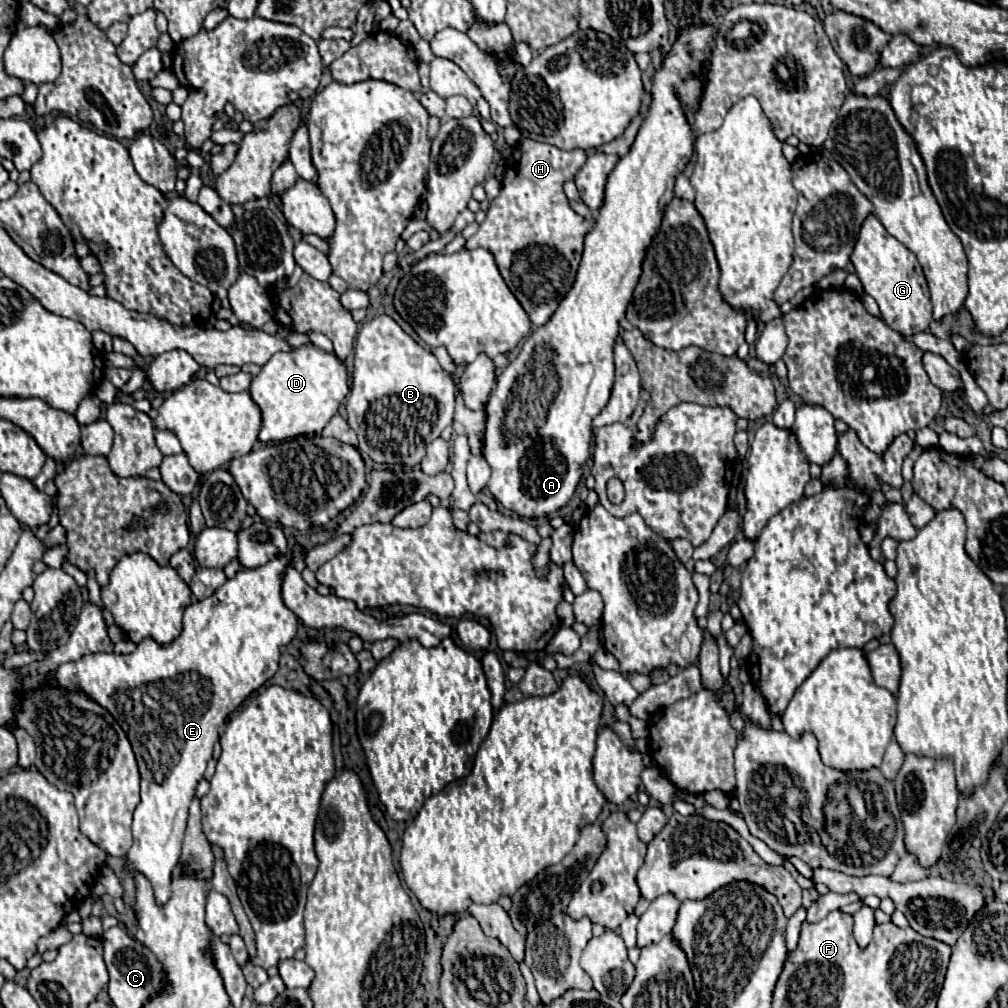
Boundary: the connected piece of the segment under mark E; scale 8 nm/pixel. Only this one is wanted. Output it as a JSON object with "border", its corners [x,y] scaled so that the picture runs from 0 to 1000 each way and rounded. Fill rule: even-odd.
{"border":[[[297,539],[255,564],[235,566],[235,570],[225,574],[211,590],[207,590],[207,594],[188,600],[182,612],[182,628],[166,640],[158,640],[154,634],[146,632],[132,648],[88,648],[78,656],[63,658],[45,670],[49,680],[82,688],[104,701],[130,733],[140,767],[140,797],[132,809],[132,840],[128,842],[126,852],[130,866],[142,866],[152,876],[154,892],[160,898],[170,890],[168,874],[180,850],[188,797],[193,789],[197,773],[203,767],[205,755],[211,751],[211,739],[217,733],[217,721],[253,684],[273,670],[279,642],[289,638],[295,628],[297,614],[291,610],[291,606],[287,606],[287,602],[283,602],[279,594],[279,570],[283,570],[283,563],[287,563],[293,549],[301,549]]]}

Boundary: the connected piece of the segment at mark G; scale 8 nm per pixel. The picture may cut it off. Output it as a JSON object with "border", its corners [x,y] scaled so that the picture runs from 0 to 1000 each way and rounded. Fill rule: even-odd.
{"border":[[[862,213],[858,217],[844,253],[844,261],[848,263],[848,271],[852,273],[858,291],[862,291],[870,299],[874,314],[884,326],[888,326],[894,332],[922,328],[926,313],[916,267],[910,255],[886,233],[882,233],[870,215]]]}

